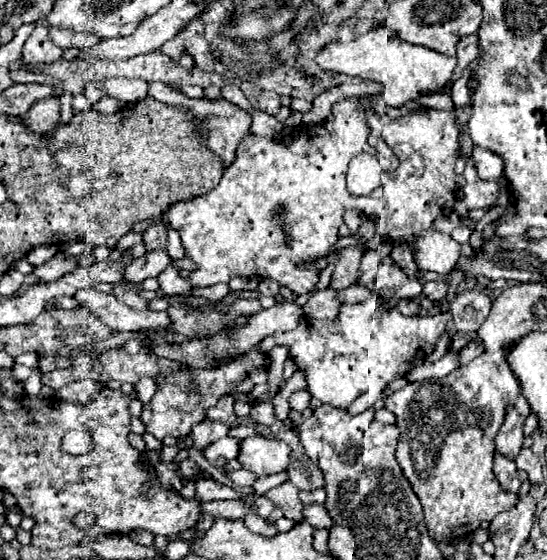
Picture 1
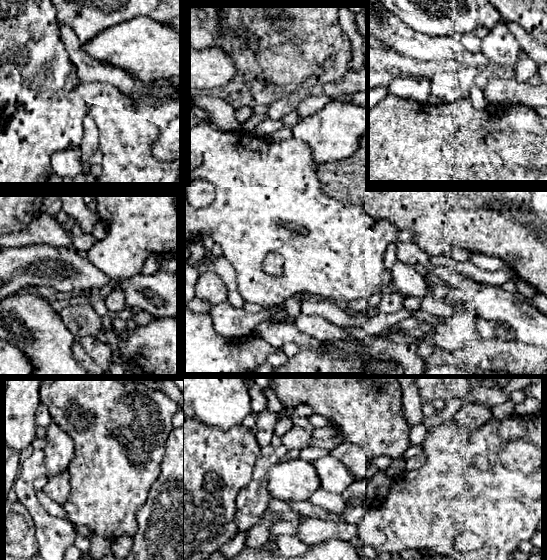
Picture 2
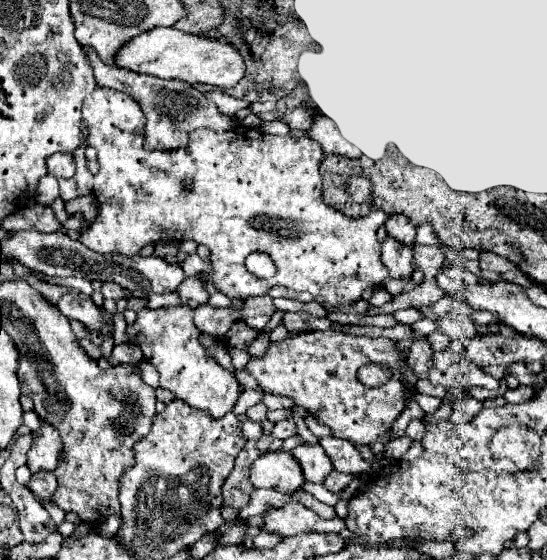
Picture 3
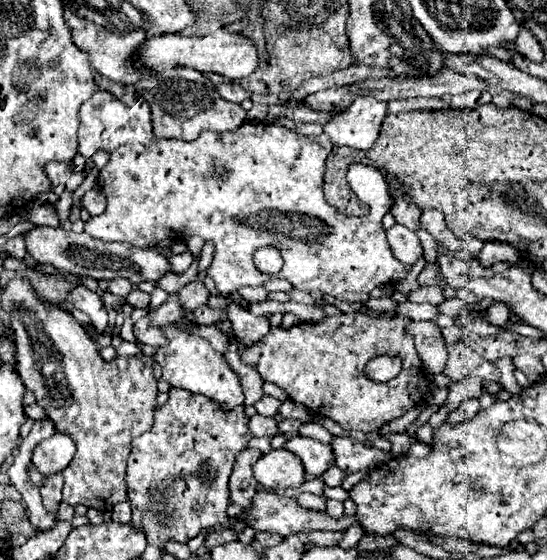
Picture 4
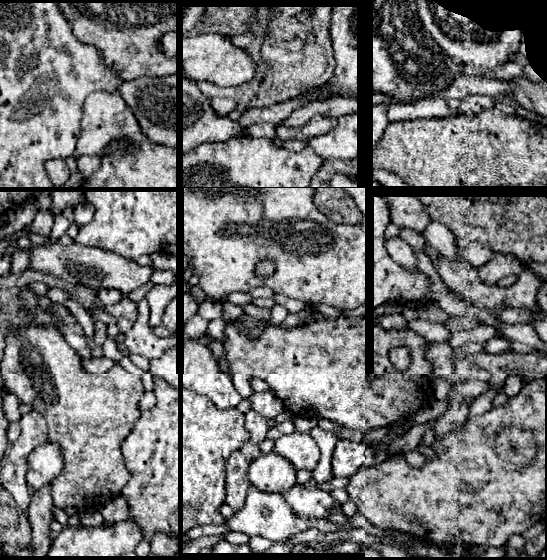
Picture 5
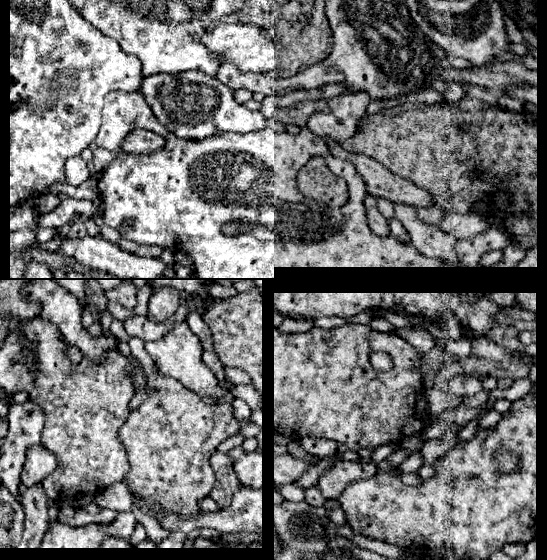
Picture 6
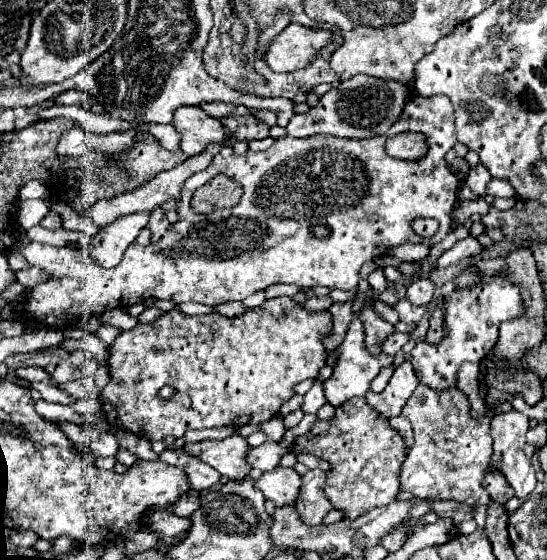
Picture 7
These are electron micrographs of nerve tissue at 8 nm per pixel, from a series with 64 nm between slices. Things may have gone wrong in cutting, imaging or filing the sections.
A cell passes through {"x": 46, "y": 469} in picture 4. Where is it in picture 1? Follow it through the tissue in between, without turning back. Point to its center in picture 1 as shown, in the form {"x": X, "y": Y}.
{"x": 508, "y": 441}

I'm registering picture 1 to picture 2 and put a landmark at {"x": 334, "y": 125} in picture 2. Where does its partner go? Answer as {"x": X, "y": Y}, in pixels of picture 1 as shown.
{"x": 209, "y": 114}

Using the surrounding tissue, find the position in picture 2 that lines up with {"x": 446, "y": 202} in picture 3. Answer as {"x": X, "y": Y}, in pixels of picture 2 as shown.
{"x": 434, "y": 201}

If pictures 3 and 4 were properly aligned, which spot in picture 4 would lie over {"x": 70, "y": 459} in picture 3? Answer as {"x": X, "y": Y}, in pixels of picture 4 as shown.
{"x": 76, "y": 453}

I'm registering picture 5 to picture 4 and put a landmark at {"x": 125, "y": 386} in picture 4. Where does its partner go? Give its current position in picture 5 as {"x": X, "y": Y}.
{"x": 115, "y": 388}

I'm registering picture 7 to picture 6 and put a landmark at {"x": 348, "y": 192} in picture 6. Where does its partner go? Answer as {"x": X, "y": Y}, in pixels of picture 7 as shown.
{"x": 187, "y": 206}

